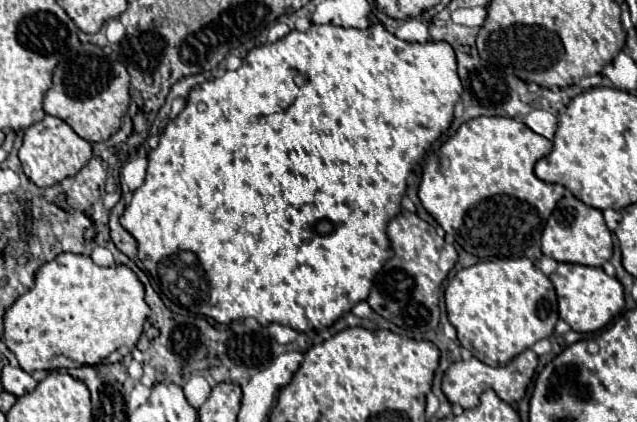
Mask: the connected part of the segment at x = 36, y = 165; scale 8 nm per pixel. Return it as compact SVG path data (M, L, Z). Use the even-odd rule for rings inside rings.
M45 115L43 121L33 123L25 129L23 145L19 149L19 161L25 175L37 187L51 187L63 179L75 175L91 159L91 143L81 139L65 121Z

